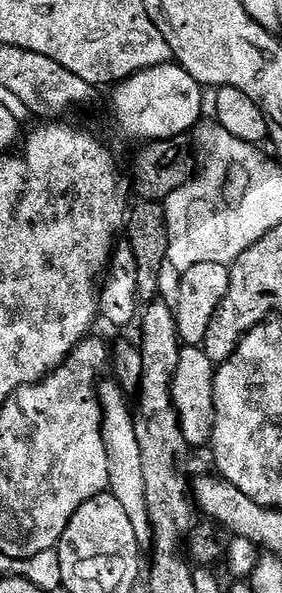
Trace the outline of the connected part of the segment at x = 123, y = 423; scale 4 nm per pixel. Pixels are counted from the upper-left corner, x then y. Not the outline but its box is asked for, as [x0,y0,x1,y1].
[99,382,153,546]

